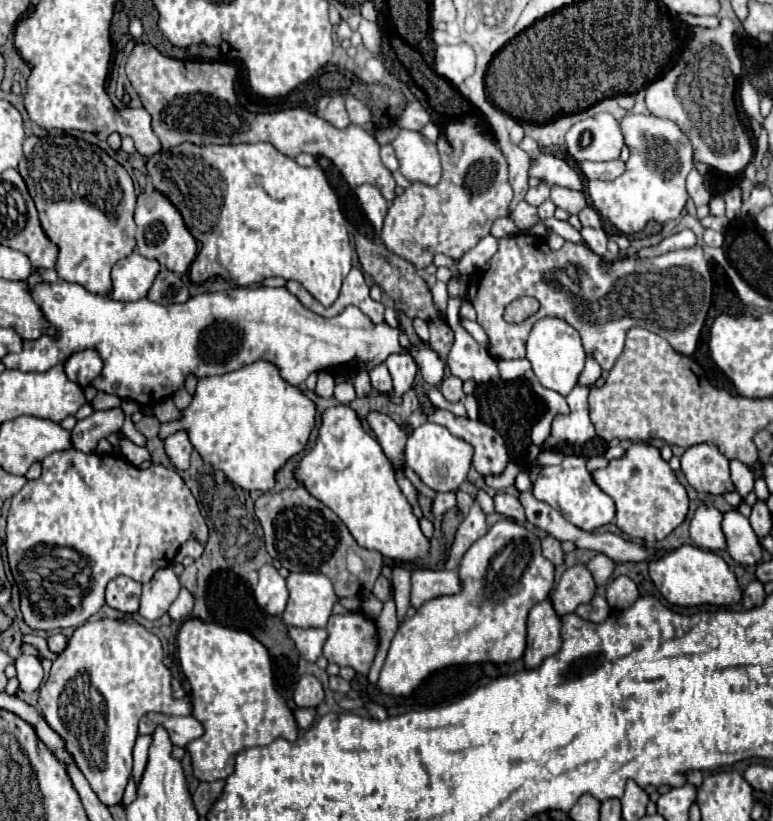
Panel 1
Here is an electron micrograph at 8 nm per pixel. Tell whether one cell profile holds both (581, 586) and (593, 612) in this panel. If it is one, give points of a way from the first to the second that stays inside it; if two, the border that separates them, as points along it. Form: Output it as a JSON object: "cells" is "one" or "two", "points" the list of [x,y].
{"cells":"two","points":[[575,613],[576,608],[578,608],[580,604],[590,603],[591,599],[599,591]]}

